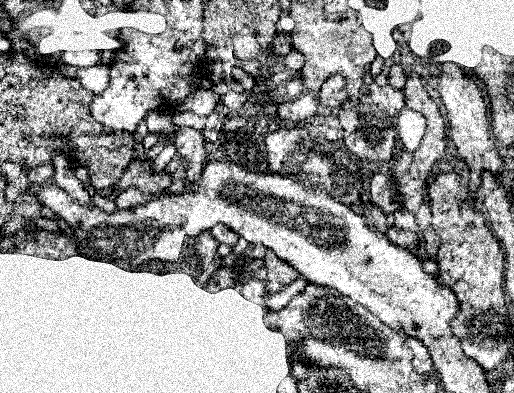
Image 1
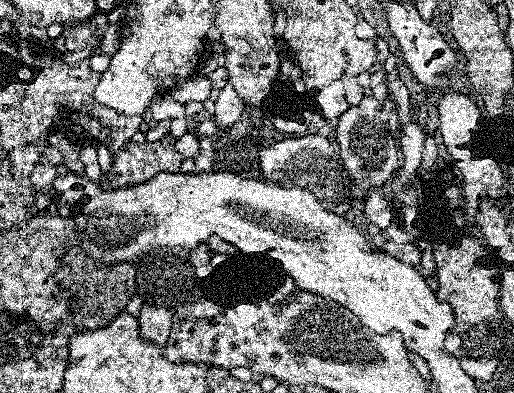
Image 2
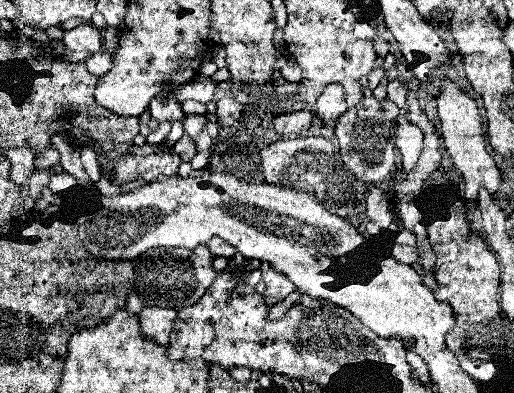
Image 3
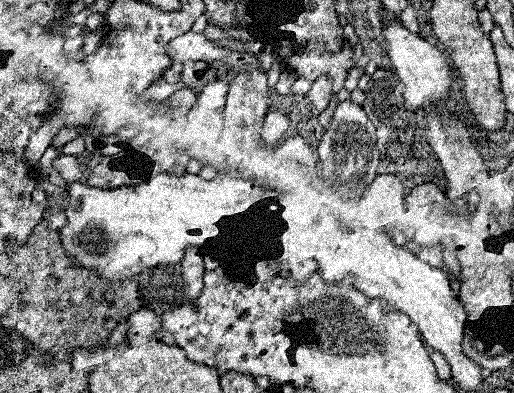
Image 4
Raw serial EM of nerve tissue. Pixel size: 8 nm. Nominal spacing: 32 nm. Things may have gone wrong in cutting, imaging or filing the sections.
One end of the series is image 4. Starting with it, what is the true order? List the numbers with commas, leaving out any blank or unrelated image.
4, 2, 3, 1

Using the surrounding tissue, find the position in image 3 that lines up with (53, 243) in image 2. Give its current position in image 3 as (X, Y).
(53, 243)

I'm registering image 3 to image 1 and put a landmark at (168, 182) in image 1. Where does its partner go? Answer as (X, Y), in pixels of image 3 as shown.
(172, 168)

